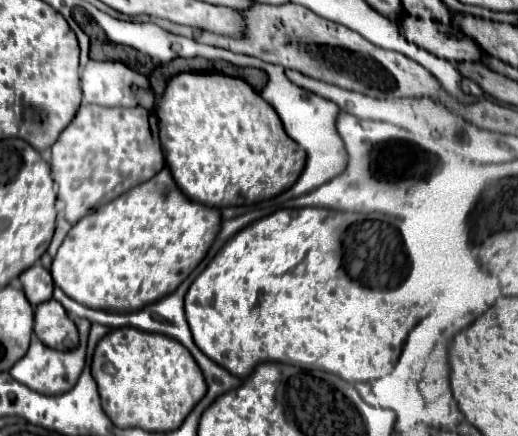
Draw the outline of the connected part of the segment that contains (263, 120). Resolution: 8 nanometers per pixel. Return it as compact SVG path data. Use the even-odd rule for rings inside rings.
M218 72L176 74L166 86L156 114L164 158L172 168L172 176L176 184L180 184L180 190L200 204L216 208L250 206L288 190L304 170L306 152L284 132L282 122L276 118L276 110L242 78Z

